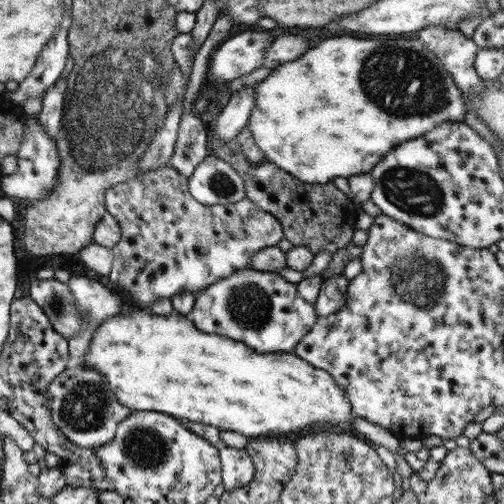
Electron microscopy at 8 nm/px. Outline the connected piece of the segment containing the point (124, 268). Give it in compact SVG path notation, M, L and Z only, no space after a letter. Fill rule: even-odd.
M169 166L159 167L154 172L147 171L145 174L145 182L138 186L130 186L129 183L120 182L114 184L111 188L104 192L104 205L106 212L109 213L120 228L120 239L112 246L113 262L111 270L109 271L109 282L113 282L113 286L121 292L125 292L131 300L133 306L143 306L144 309L149 309L152 302L158 298L170 299L174 294L181 294L183 292L190 292L193 295L197 295L201 290L207 288L210 284L227 278L230 274L237 270L245 268L249 264L249 259L258 250L265 247L276 245L281 239L284 238L281 225L278 220L271 216L267 211L261 210L255 203L250 202L248 199L243 199L239 202L231 203L228 205L211 205L205 206L199 202L196 202L188 192L188 180L184 176L181 176L174 168Z

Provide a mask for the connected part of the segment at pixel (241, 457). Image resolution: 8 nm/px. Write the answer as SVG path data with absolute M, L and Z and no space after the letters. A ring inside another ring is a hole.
M226 446L219 447L221 483L224 490L242 487L253 478L253 463L245 451Z

